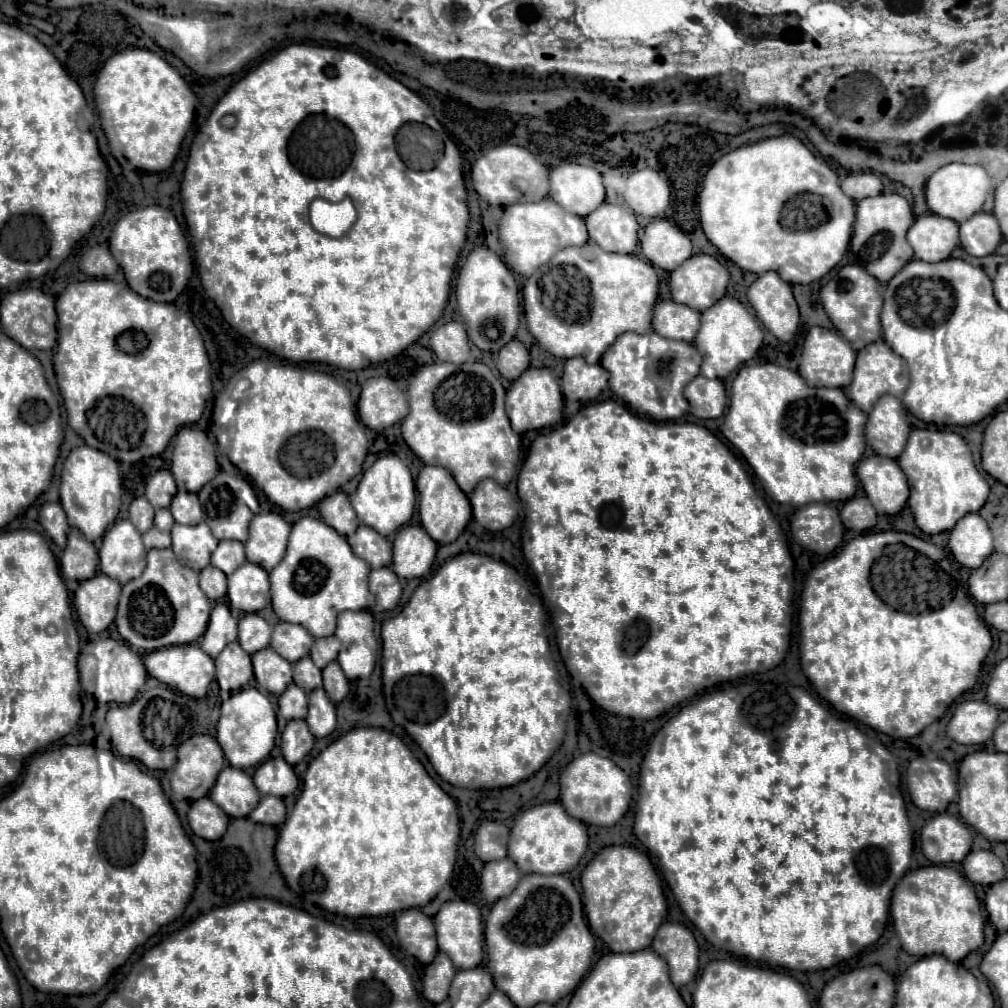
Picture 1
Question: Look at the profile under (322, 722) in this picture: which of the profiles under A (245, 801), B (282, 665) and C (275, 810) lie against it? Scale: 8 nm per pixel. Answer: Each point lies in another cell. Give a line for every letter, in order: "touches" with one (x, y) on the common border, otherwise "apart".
A: apart
B: apart
C: apart

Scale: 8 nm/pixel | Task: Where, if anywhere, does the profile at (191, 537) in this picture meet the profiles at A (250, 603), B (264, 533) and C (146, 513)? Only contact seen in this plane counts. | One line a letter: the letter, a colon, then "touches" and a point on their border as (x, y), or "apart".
A: apart
B: apart
C: apart

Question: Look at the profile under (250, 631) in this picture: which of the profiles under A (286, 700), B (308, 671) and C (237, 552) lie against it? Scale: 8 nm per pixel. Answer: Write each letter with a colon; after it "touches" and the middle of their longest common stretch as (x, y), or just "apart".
A: apart
B: apart
C: apart

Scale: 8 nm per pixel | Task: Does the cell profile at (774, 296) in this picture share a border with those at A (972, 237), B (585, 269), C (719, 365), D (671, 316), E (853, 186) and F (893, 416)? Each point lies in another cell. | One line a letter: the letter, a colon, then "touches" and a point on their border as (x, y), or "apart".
A: apart
B: apart
C: touches (757, 318)
D: apart
E: apart
F: apart

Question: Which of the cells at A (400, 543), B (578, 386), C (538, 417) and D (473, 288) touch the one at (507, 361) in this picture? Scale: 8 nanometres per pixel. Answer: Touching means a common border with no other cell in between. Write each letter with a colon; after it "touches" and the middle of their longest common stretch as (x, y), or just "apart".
A: apart
B: apart
C: touches (519, 376)
D: touches (505, 344)

